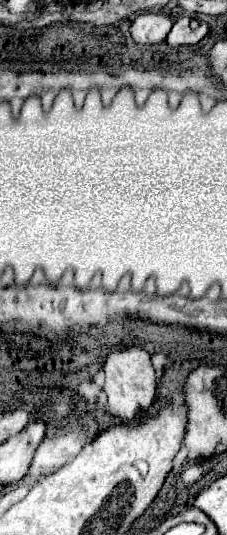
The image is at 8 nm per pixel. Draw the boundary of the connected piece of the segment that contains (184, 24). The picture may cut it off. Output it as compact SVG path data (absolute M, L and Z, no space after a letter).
M179 18L173 24L173 28L167 36L167 44L171 48L175 48L175 46L195 46L205 34L207 34L207 22Z

